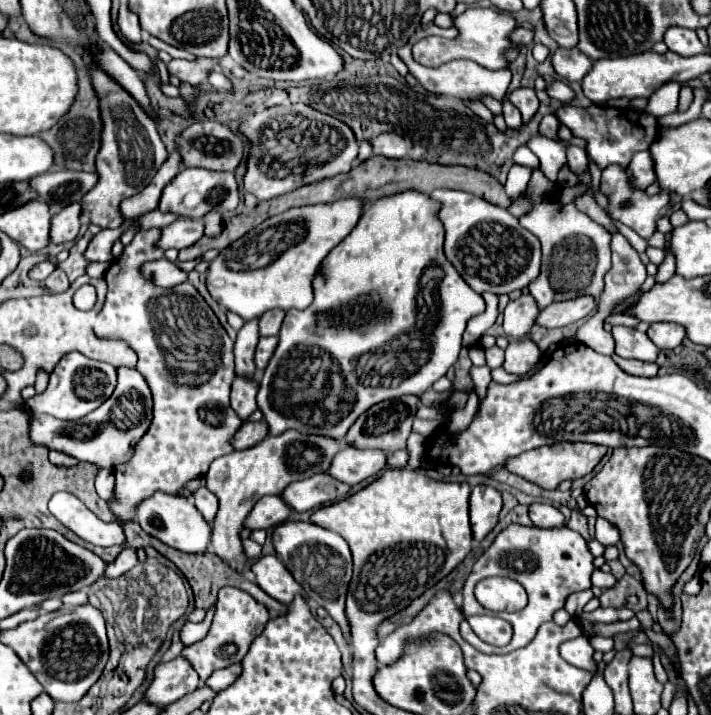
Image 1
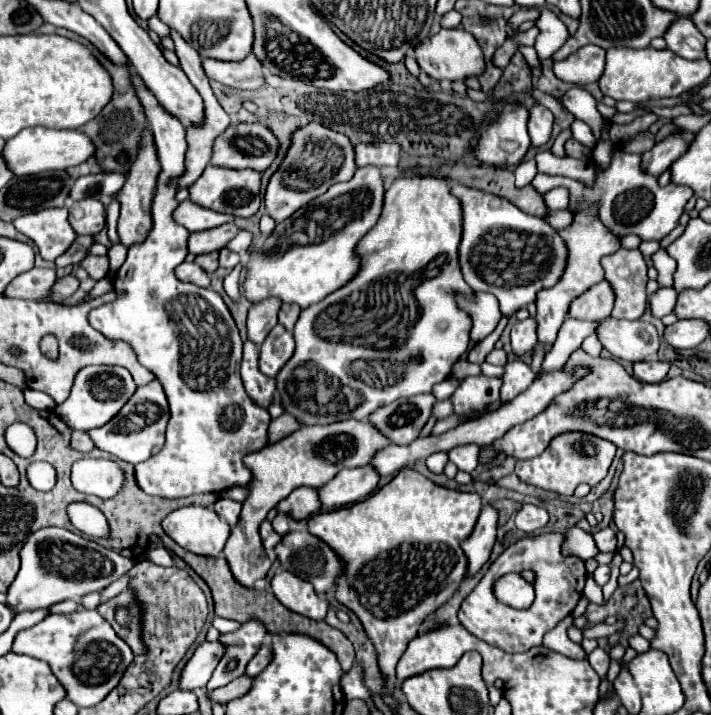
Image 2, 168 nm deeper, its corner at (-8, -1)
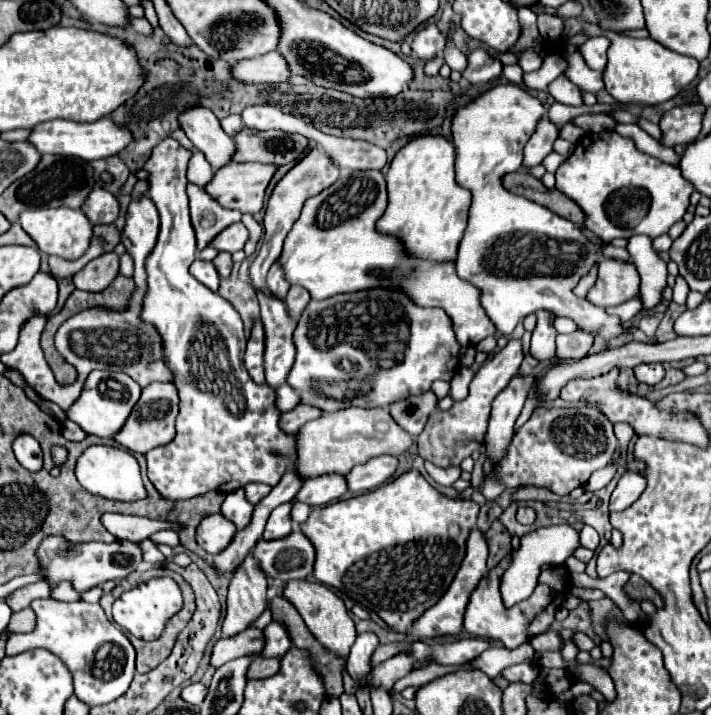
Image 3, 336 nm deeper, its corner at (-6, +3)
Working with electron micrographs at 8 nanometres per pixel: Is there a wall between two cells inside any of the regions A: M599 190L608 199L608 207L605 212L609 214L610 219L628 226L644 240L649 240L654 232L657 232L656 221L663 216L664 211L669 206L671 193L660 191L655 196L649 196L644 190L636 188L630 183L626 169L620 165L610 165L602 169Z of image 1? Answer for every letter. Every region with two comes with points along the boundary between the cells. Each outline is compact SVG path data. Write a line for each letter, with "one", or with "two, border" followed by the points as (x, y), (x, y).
A: one

